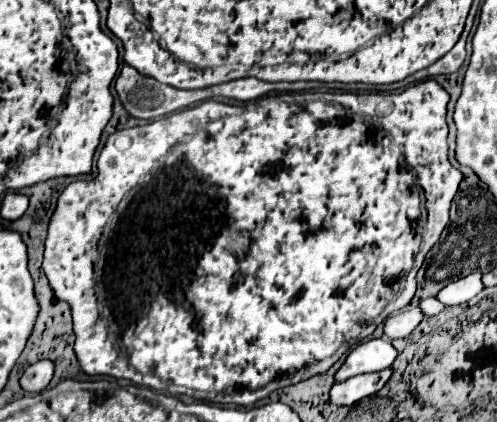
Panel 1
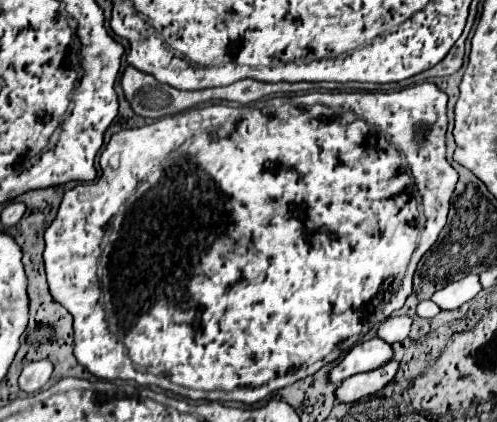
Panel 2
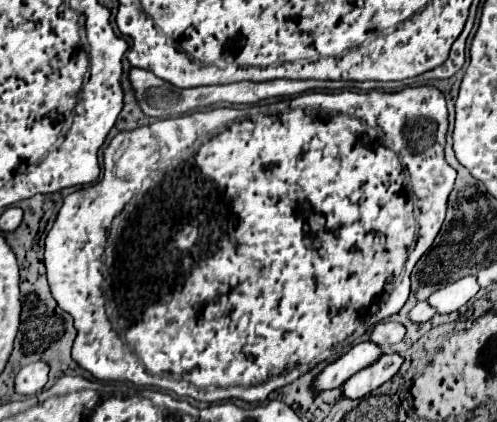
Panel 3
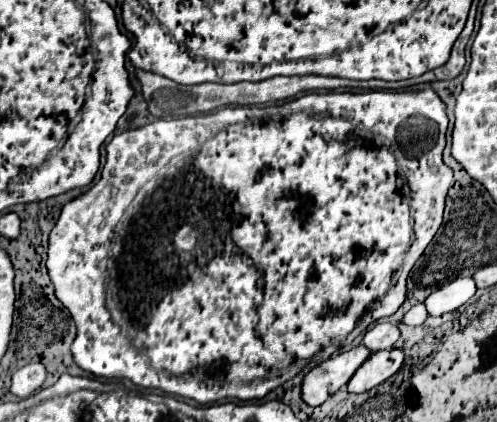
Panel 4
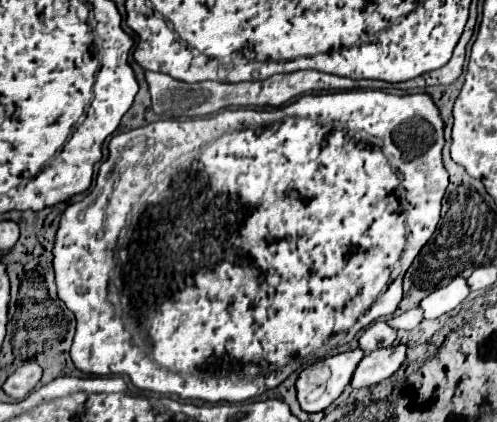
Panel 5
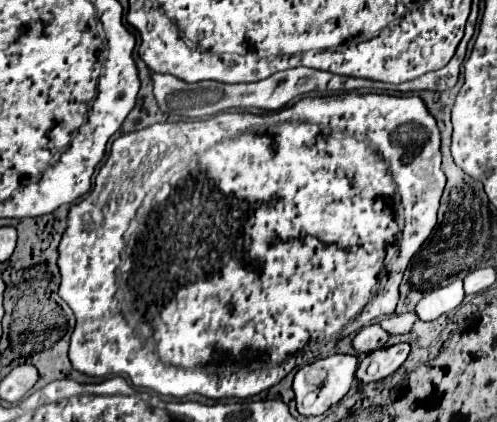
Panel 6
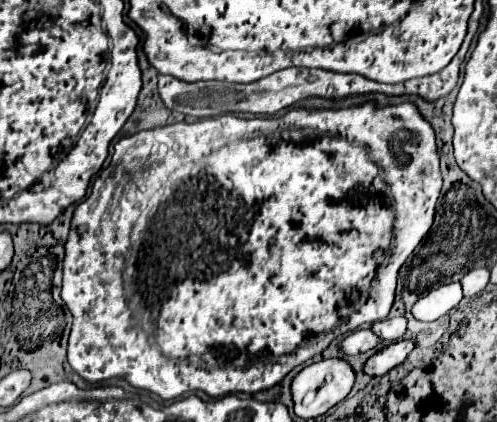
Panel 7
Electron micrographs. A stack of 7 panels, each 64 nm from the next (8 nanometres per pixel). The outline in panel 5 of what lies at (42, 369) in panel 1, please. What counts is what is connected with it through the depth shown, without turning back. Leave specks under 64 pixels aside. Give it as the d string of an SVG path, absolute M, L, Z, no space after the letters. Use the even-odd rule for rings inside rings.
M30 362L30 364L24 364L20 368L16 368L14 374L10 374L6 378L6 382L2 384L2 390L14 398L14 400L22 400L26 398L34 386L40 382L40 376L42 376L42 370L36 362Z

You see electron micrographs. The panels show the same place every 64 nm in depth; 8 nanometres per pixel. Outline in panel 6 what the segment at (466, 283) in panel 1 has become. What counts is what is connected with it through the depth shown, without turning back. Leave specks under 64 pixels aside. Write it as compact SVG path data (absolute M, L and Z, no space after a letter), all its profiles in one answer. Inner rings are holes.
M456 278L452 284L424 294L424 298L416 304L416 316L426 322L436 320L438 316L452 312L456 306L460 306L462 300L464 300L462 280Z

